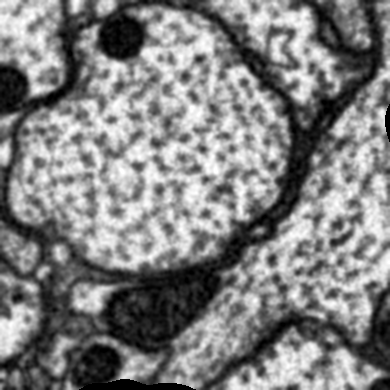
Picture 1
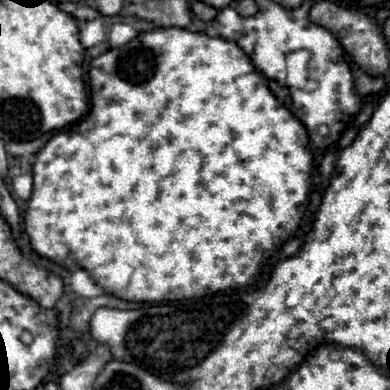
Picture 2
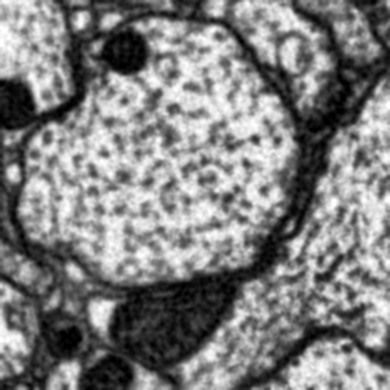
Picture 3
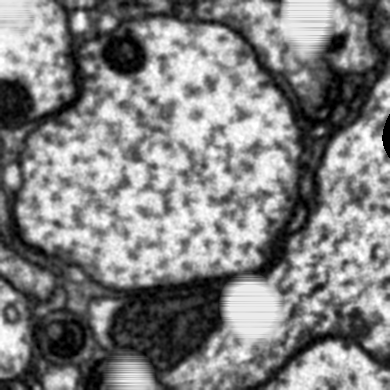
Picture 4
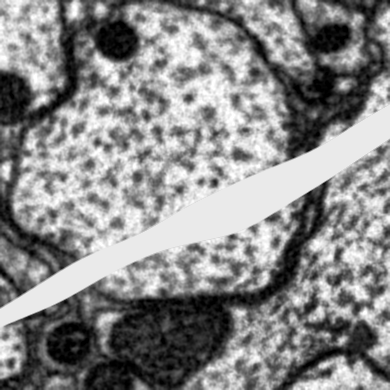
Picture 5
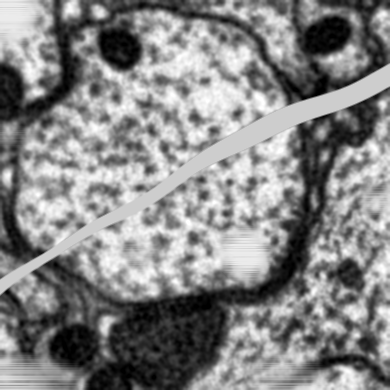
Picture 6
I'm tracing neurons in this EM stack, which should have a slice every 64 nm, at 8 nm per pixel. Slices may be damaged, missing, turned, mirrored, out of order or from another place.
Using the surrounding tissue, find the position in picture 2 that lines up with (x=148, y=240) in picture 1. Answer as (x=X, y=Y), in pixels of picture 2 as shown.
(x=171, y=266)

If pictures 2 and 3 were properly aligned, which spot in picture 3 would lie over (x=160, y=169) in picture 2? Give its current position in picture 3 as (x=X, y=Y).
(x=151, y=154)

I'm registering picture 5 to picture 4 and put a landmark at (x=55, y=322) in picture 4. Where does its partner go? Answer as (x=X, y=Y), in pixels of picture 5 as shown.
(x=58, y=328)

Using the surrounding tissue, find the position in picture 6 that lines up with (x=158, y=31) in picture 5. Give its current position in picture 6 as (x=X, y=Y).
(x=161, y=39)

